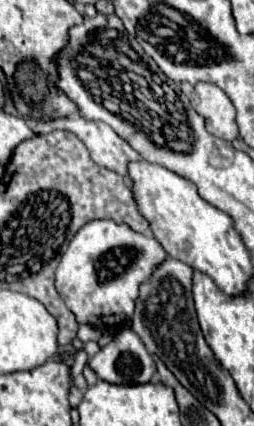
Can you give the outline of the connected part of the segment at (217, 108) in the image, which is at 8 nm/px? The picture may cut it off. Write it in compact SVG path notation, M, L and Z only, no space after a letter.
M200 82L190 94L192 108L206 120L206 130L222 140L232 142L238 138L238 126L234 122L234 106L230 98L214 84Z

